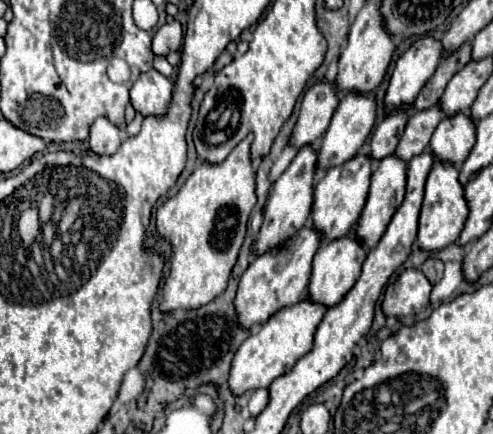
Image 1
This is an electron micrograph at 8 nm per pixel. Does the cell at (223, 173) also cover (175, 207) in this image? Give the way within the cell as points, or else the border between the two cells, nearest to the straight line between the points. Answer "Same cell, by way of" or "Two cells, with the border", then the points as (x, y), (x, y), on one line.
Same cell, by way of (193, 205)

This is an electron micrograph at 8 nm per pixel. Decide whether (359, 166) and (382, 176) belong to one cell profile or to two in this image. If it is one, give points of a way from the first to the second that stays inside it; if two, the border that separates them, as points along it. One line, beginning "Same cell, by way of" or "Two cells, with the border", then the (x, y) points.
Two cells, with the border (355, 229), (368, 199), (372, 172), (376, 167), (376, 162)

